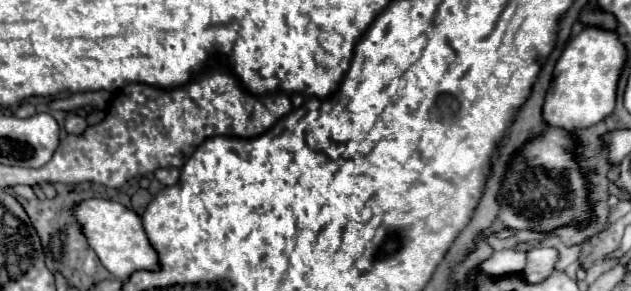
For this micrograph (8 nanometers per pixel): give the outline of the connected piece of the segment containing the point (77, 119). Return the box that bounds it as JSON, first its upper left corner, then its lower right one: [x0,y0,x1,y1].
[65,112,87,134]

